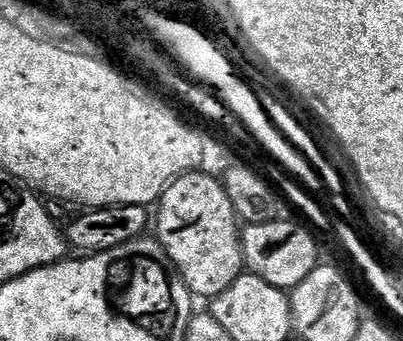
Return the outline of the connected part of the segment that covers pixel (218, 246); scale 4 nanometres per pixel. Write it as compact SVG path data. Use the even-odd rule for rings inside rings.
M204 172L186 173L165 189L158 202L160 210L154 213L154 233L156 229L155 236L160 246L168 252L168 260L172 262L188 290L197 298L211 299L222 295L226 287L237 281L241 273L245 272L246 266L244 248L240 242L242 225L230 203L230 195L226 195L223 184L217 178L215 181L210 174Z

